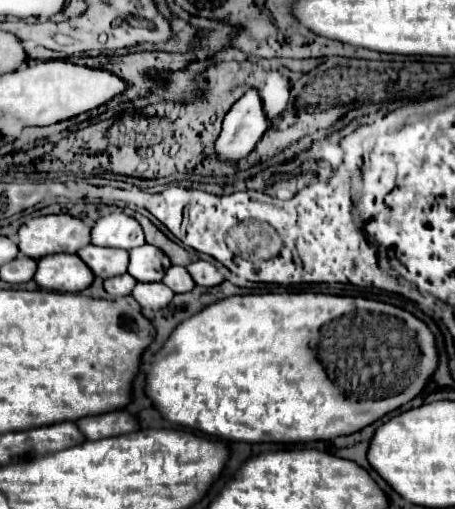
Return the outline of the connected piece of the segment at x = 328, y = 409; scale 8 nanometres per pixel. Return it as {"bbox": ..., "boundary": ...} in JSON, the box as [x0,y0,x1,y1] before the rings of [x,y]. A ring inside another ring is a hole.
{"bbox":[146,292,438,444],"boundary":[[[286,292],[230,296],[210,304],[178,324],[164,348],[158,350],[152,360],[146,392],[170,422],[224,440],[296,444],[330,440],[346,436],[346,432],[354,434],[414,400],[438,366],[432,330],[404,308],[386,308],[386,312],[398,312],[418,332],[422,368],[418,368],[414,384],[402,396],[366,400],[366,404],[350,400],[350,424],[346,424],[346,398],[334,388],[334,382],[322,372],[322,364],[310,352],[320,328],[358,308],[362,298],[366,297]]]}

